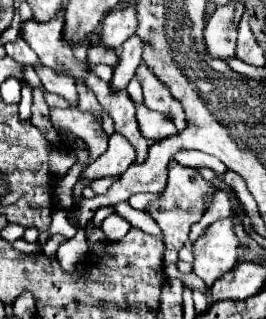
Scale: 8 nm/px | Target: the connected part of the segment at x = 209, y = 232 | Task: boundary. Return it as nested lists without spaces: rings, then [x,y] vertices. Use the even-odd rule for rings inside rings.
[[[239,214],[219,218],[205,228],[193,246],[193,272],[207,284],[213,286],[229,268],[237,264],[241,242],[235,234],[235,224],[243,222]]]

